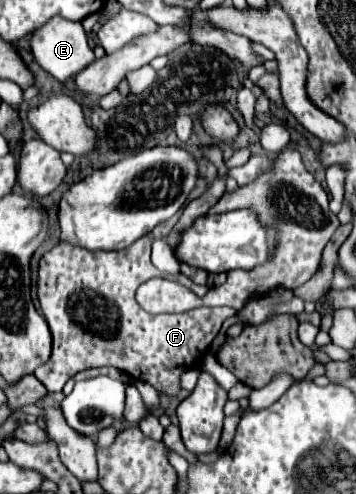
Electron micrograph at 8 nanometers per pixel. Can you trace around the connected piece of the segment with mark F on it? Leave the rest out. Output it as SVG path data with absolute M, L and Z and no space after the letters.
M148 235L122 251L88 251L82 247L58 243L56 247L52 247L42 255L38 263L38 299L42 305L42 313L50 325L54 345L52 345L50 359L42 367L38 367L34 375L40 383L44 383L48 391L60 393L64 383L70 377L74 377L78 371L112 365L128 373L132 379L142 379L154 385L160 393L174 397L180 391L180 375L188 371L202 357L202 353L210 347L212 339L218 335L222 323L236 313L230 307L196 307L196 309L190 309L188 313L178 313L178 315L146 313L136 303L134 293L138 285L142 285L142 281L148 281L150 277L158 275L158 277L166 277L176 283L182 283L198 297L202 297L208 291L208 287L196 285L182 273L180 275L166 275L162 271L156 273L156 267L150 261L150 245L152 245L152 239Z

